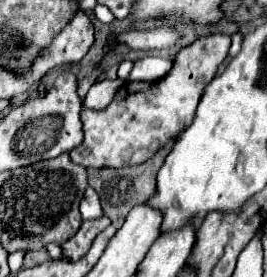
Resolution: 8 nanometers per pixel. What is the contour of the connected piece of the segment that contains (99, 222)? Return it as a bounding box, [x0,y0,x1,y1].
[61,217,111,261]

